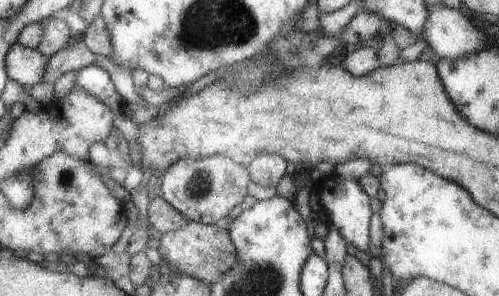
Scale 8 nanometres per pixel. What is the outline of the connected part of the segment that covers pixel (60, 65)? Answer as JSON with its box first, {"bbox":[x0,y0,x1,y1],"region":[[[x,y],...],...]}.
{"bbox":[42,43,95,84],"region":[[[83,43],[66,45],[52,56],[48,56],[42,81],[53,84],[61,75],[71,69],[89,65],[95,60],[95,54],[91,53]]]}

